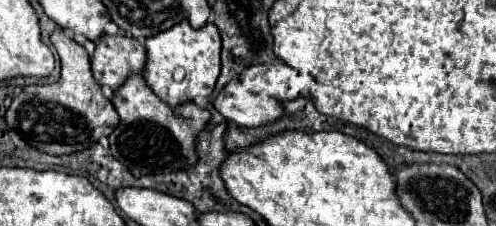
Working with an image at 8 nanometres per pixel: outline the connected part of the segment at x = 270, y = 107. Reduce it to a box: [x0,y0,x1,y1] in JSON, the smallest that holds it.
[213,81,283,127]

